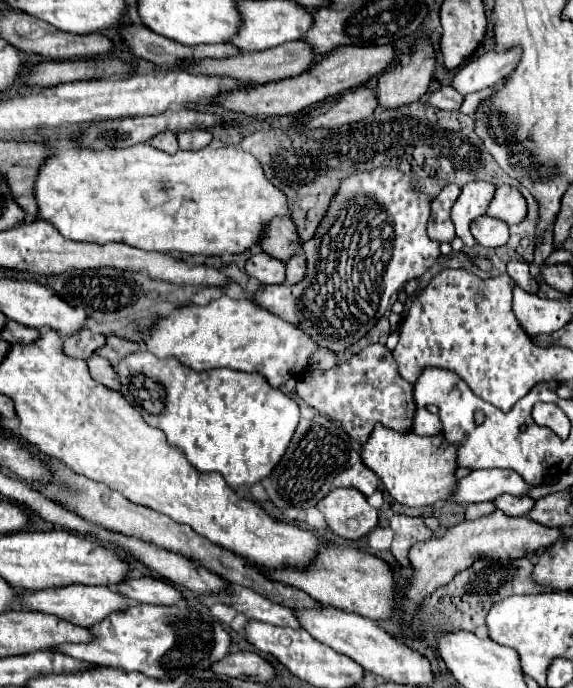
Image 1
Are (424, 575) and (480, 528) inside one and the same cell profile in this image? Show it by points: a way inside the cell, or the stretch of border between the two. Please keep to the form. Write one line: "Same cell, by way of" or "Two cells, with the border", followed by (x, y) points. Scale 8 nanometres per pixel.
Same cell, by way of (457, 550)

